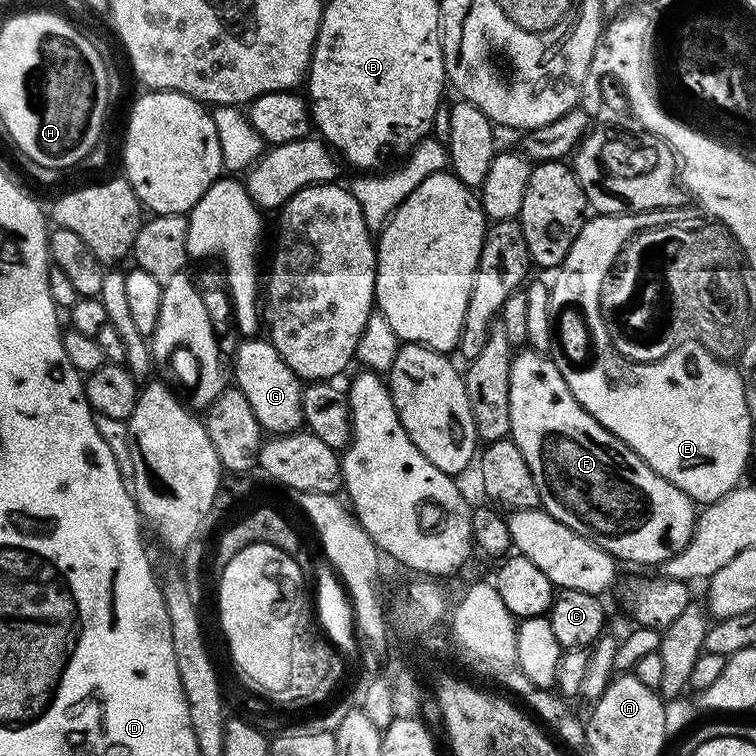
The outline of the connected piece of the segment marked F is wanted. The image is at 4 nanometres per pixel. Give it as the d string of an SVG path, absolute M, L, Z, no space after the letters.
M520 350L513 355L510 426L510 439L522 450L522 458L526 458L526 466L530 466L530 474L534 474L534 482L538 482L543 511L615 556L617 561L660 566L690 542L696 528L697 505L584 409L578 398L570 394L570 386L566 386L566 378L562 378L558 366L554 366L551 355L531 350Z

